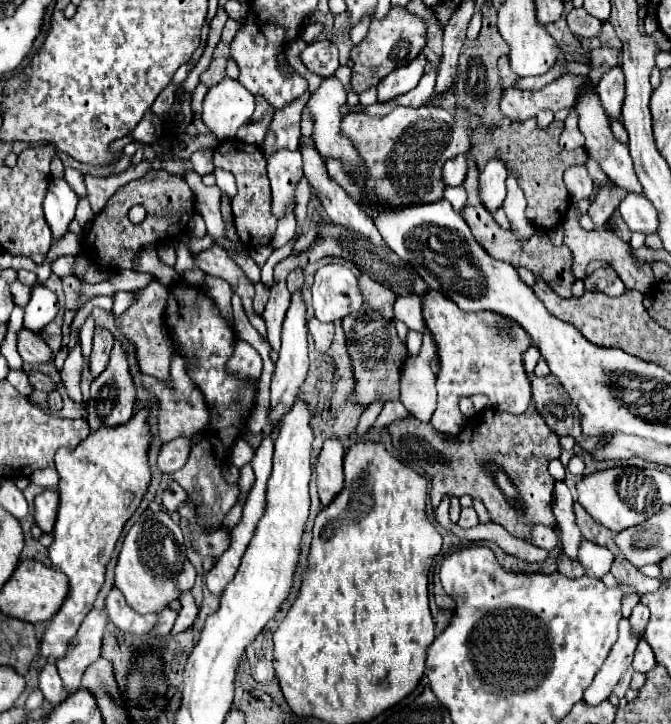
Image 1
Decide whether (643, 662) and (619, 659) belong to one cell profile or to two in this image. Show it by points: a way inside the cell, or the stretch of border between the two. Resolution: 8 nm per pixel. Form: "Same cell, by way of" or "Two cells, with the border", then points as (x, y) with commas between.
Two cells, with the border (631, 666), (636, 648), (638, 647), (638, 644), (640, 643), (640, 640), (643, 637)

